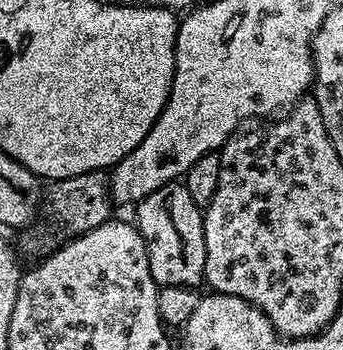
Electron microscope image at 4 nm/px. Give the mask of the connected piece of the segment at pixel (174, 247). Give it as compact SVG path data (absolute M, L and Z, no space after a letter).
M179 180L165 184L157 188L157 192L149 192L134 210L133 221L147 245L149 272L153 272L153 280L160 286L198 287L204 281L205 228L203 210L193 204L187 185Z

